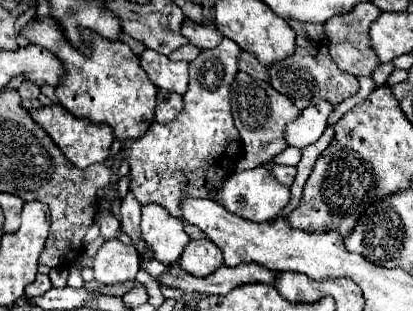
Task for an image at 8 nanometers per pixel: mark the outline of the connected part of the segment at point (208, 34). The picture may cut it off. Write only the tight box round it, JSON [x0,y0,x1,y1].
[181,20,223,48]

